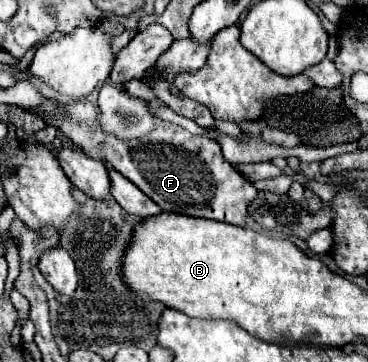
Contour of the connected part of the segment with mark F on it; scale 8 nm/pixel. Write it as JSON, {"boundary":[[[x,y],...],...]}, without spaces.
{"boundary":[[[76,99],[66,103],[56,101],[56,107],[58,109],[54,115],[44,113],[38,107],[24,107],[24,111],[44,119],[48,125],[54,125],[78,149],[88,153],[88,157],[114,167],[144,195],[158,203],[162,211],[224,221],[240,227],[246,223],[248,203],[258,195],[258,189],[222,157],[216,141],[192,135],[180,125],[162,121],[158,117],[154,131],[140,139],[124,141],[100,127],[98,103],[94,99]]]}

